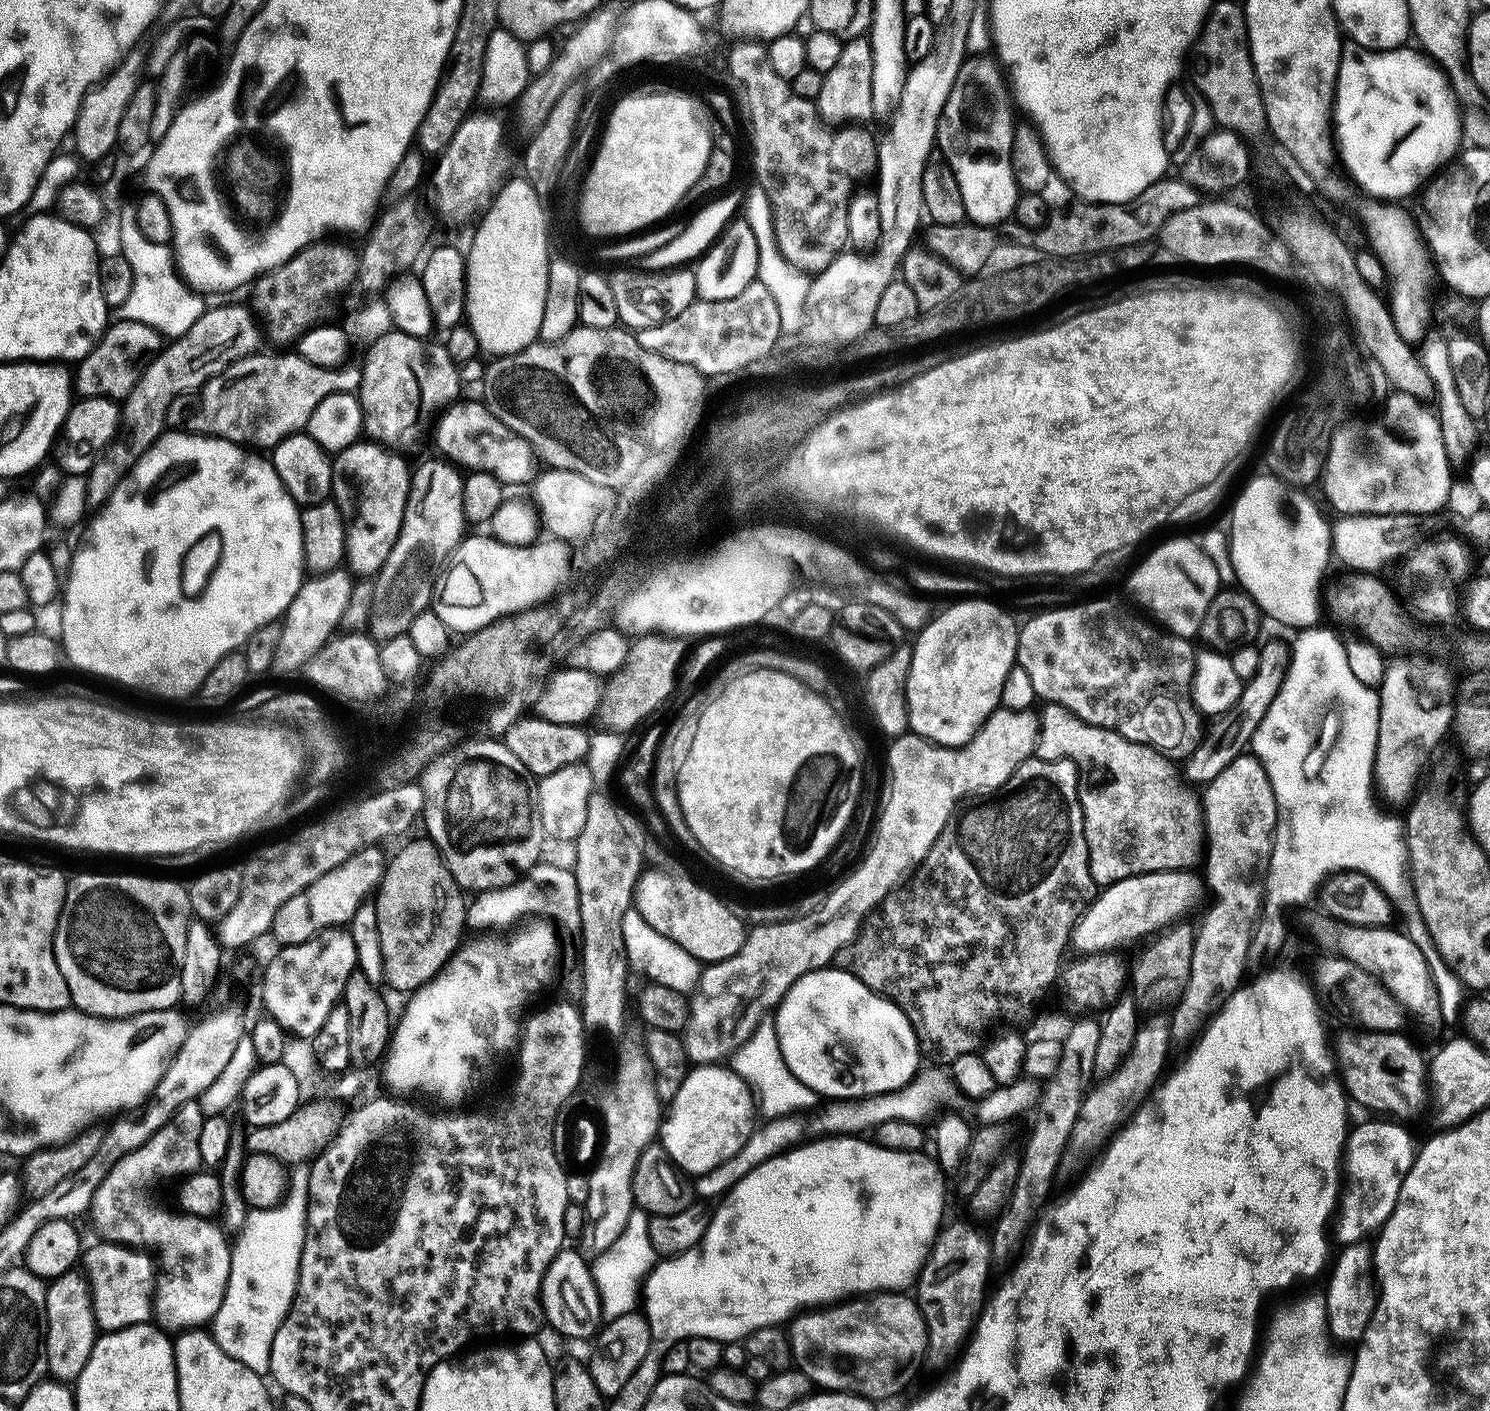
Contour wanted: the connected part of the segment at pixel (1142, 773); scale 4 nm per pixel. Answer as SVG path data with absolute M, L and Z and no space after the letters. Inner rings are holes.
M1048 702L1043 707L1035 755L1042 760L1065 759L1076 764L1094 883L1107 886L1146 872L1195 869L1206 848L1204 809L1201 797L1191 792L1181 769L1156 748L1134 742L1113 728L1094 726L1060 704Z

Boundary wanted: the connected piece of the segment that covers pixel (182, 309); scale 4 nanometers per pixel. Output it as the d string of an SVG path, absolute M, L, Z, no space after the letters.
M133 203L124 204L118 212L119 253L130 263L134 284L126 302L115 309L117 319L142 322L163 337L175 339L182 336L203 314L206 304L177 274L171 249L160 243L150 242L137 228L137 210Z

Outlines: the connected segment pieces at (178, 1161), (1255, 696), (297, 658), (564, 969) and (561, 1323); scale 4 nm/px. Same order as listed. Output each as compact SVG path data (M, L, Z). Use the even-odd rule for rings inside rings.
M196 1100L183 1104L166 1122L166 1126L162 1126L147 1142L138 1146L138 1150L126 1154L126 1158L118 1161L114 1170L110 1170L106 1178L102 1178L102 1186L98 1186L90 1209L92 1224L104 1235L101 1237L105 1241L137 1250L151 1250L154 1253L158 1261L154 1289L154 1320L164 1330L169 1330L168 1328L192 1330L197 1326L207 1325L215 1317L218 1306L222 1306L222 1298L226 1294L230 1278L232 1250L229 1237L221 1225L203 1216L187 1215L180 1210L167 1212L166 1209L159 1208L155 1198L152 1197L152 1187L155 1186L159 1176L184 1178L193 1172L201 1171L198 1137L202 1135L204 1118L204 1112Z
M1268 640L1259 645L1257 672L1246 680L1240 689L1240 697L1231 712L1225 712L1222 720L1224 725L1217 730L1216 736L1205 735L1198 747L1190 753L1182 764L1182 772L1193 785L1207 786L1234 758L1238 758L1251 745L1252 735L1258 730L1262 718L1266 718L1266 710L1270 710L1270 702L1278 694L1282 682L1288 673L1292 661L1292 649L1289 641Z
M340 566L333 568L331 572L322 572L305 579L282 617L282 639L278 641L278 650L272 663L275 671L299 673L308 663L308 659L333 639L344 619L346 602L350 602L353 583L353 577Z
M558 866L556 869L558 880L554 876L550 885L540 887L530 880L519 880L510 887L495 888L492 891L484 891L479 893L469 903L465 911L465 925L469 928L502 928L514 923L520 916L526 914L542 915L551 923L559 924L564 922L564 928L559 929L557 925L549 925L548 928L552 932L552 944L555 944L555 957L548 960L548 976L554 978L558 971L560 974L560 986L564 990L579 989L582 982L581 974L581 956L583 953L583 945L580 938L581 934L581 912L580 905L576 898L576 875L567 867Z
M561 1250L552 1259L540 1287L540 1304L544 1308L547 1327L569 1336L572 1340L595 1337L602 1324L600 1295L592 1277L589 1261L583 1260L576 1252Z

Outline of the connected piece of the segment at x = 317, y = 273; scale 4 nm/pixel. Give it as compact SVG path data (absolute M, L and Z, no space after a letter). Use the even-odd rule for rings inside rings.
M324 243L307 244L285 264L271 268L251 285L251 311L276 344L291 345L305 332L331 321L328 319L339 310L340 299L351 290L356 271L362 268L357 253L355 256L346 245Z

